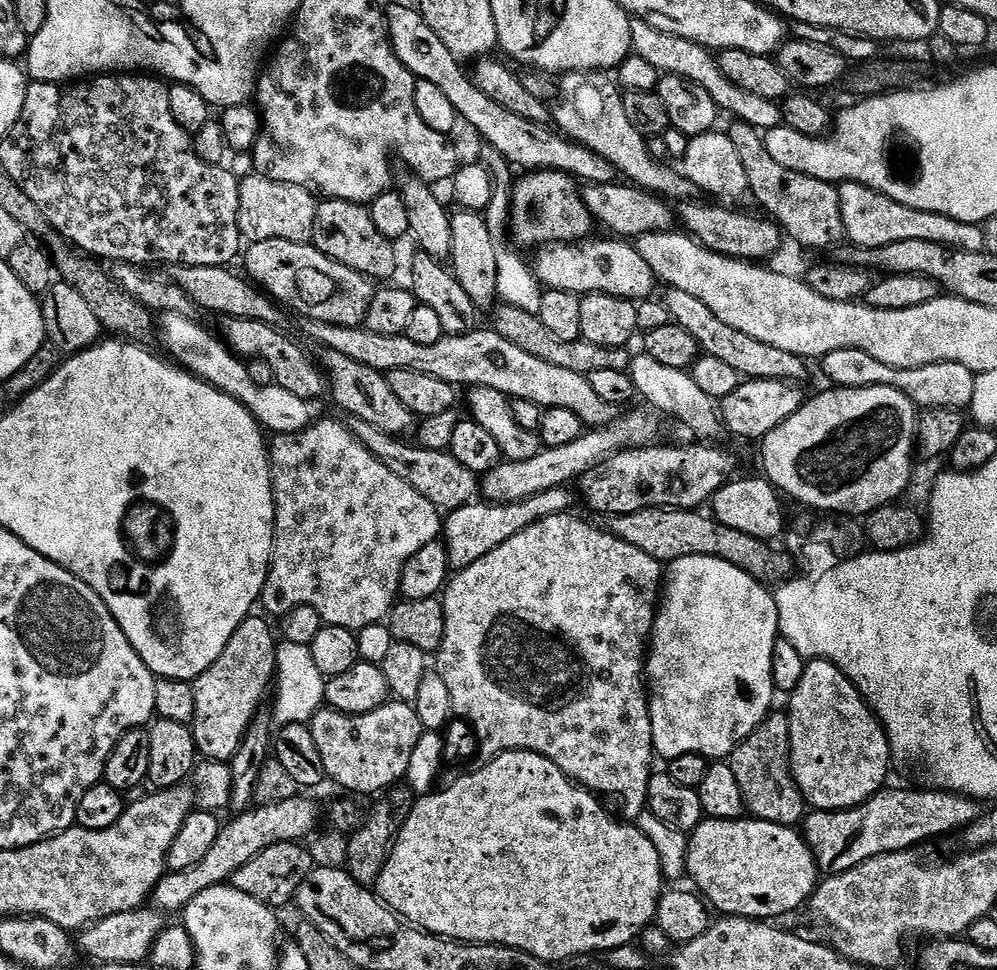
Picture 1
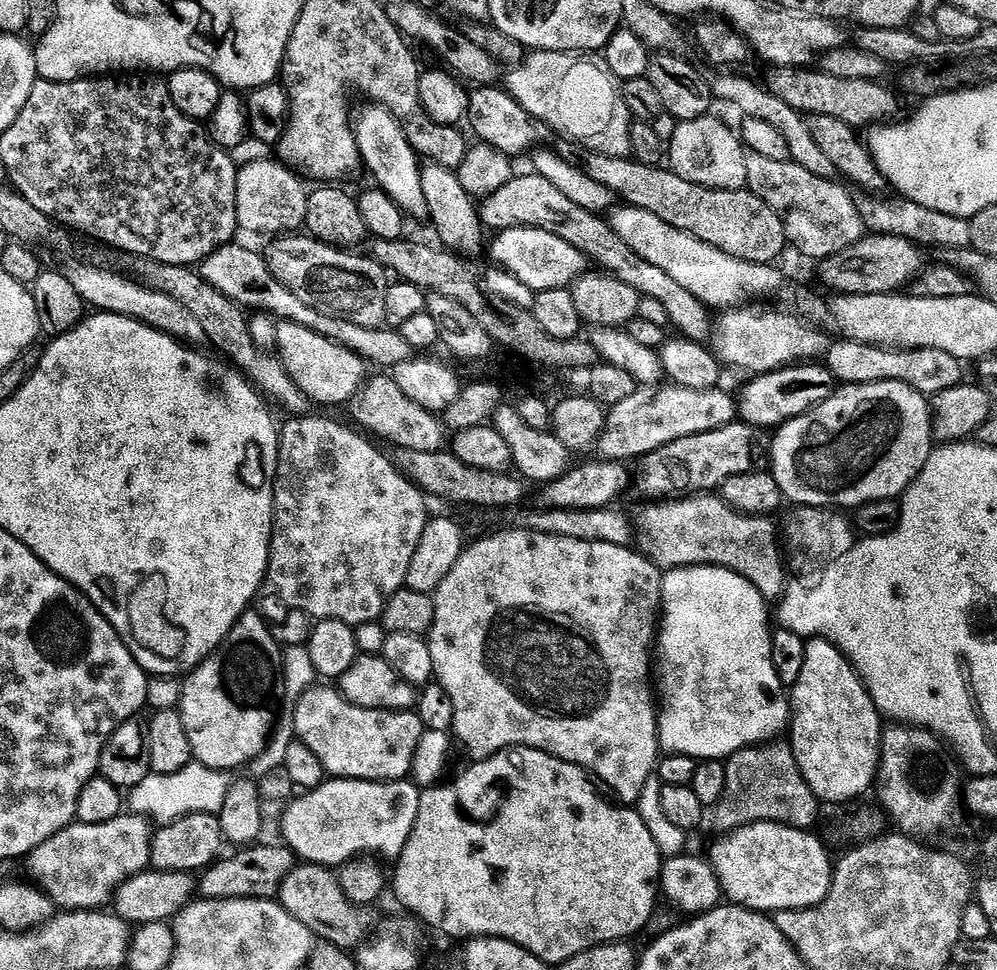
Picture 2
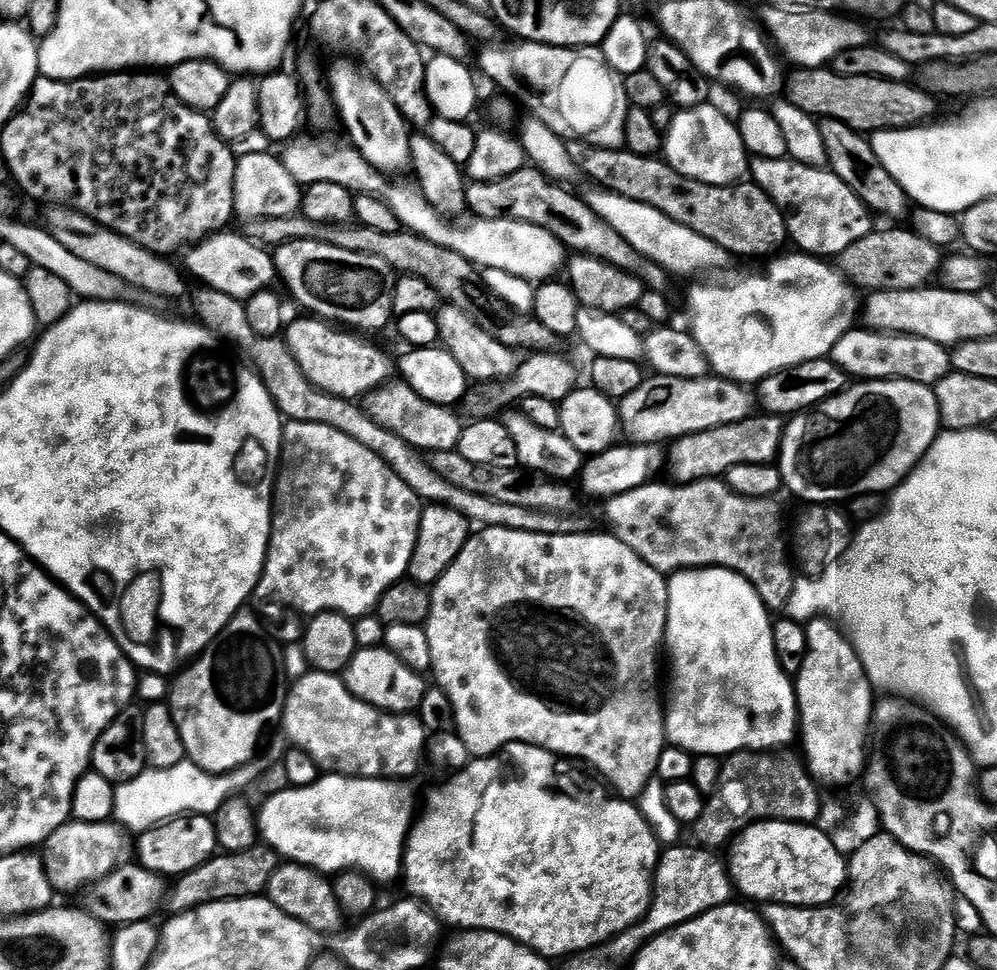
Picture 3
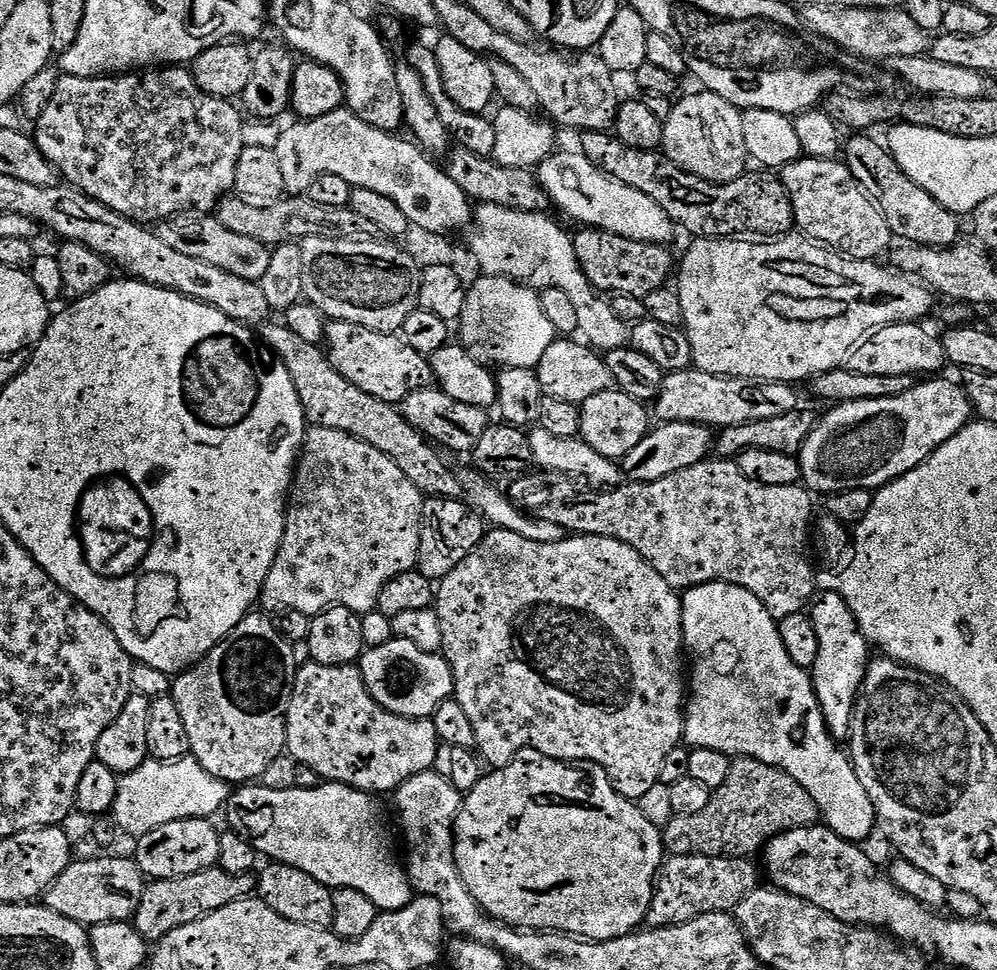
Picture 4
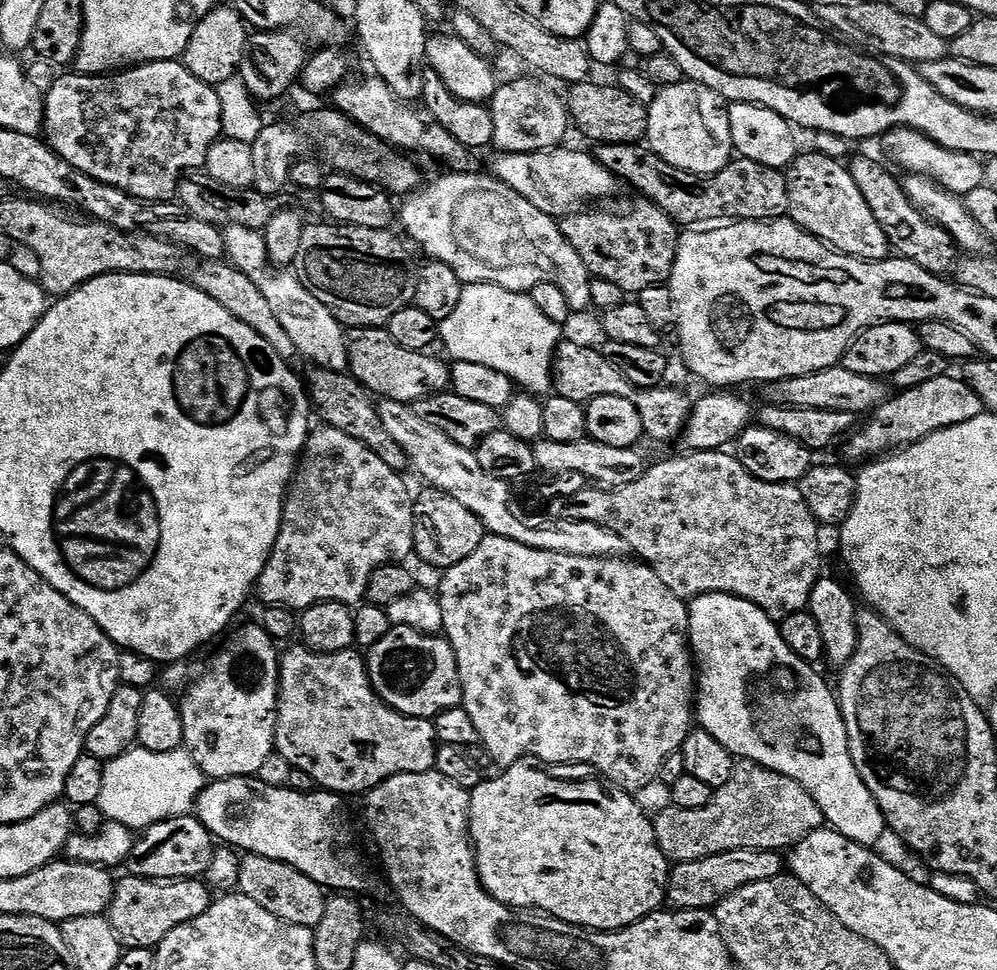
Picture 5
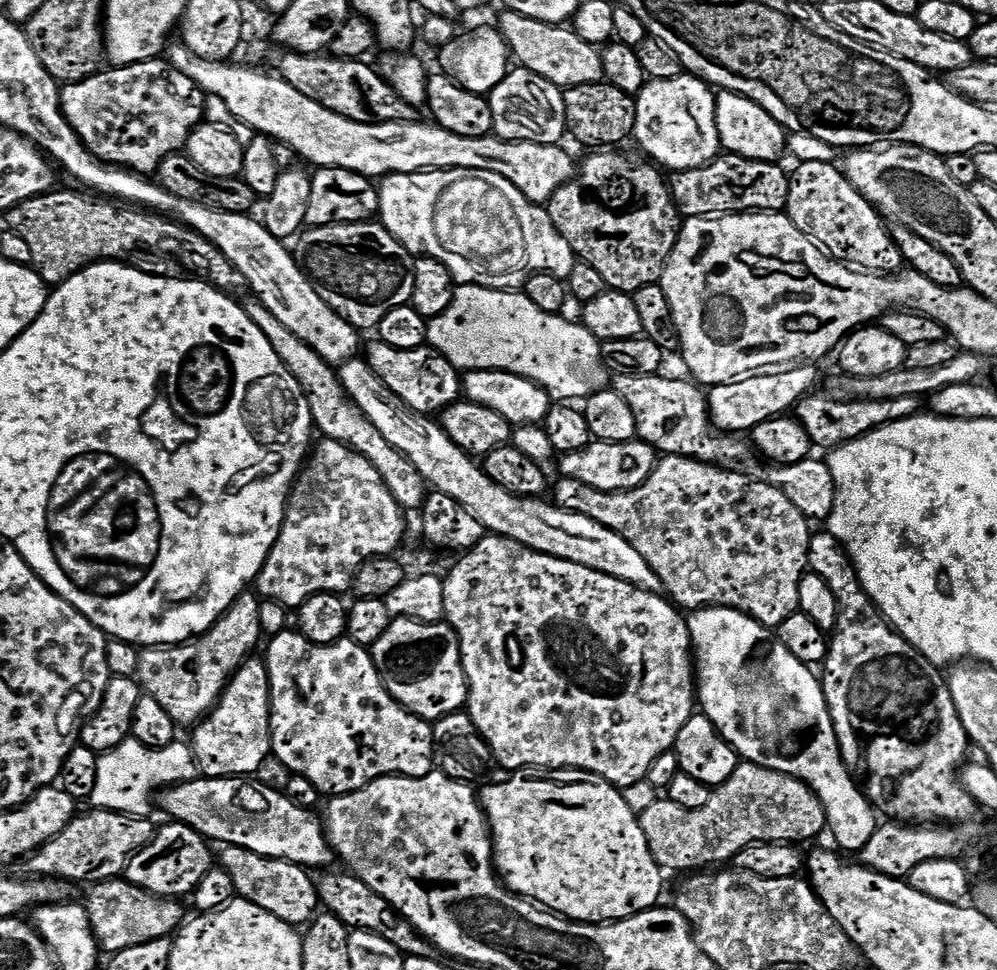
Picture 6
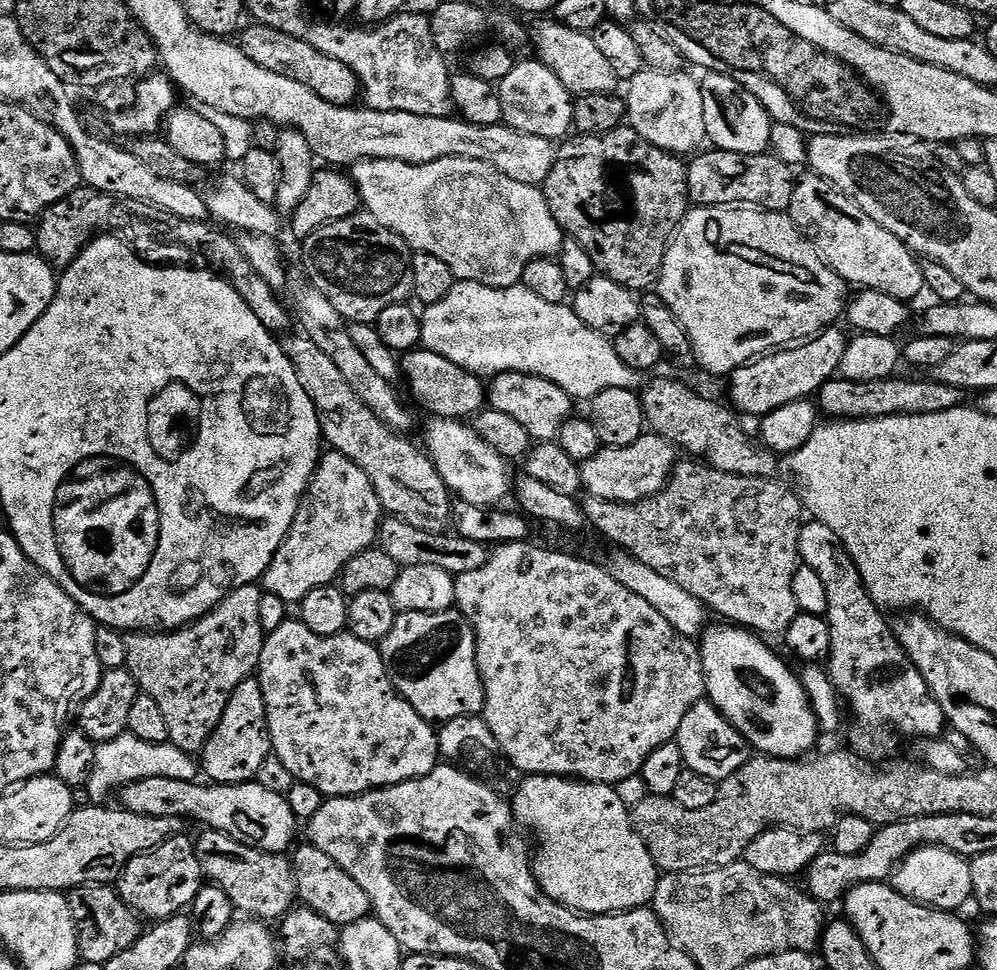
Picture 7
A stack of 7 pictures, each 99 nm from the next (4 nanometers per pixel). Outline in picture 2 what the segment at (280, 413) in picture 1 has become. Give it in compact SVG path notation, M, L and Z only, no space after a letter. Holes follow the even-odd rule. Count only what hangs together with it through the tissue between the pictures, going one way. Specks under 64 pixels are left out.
M72 262L67 265L66 275L70 286L78 290L78 294L84 299L85 305L102 312L113 312L119 316L125 316L131 320L137 320L150 327L165 332L168 336L173 336L188 346L200 346L205 343L204 331L198 326L198 318L182 306L174 298L170 298L161 292L154 292L150 288L145 288L138 280L129 278L127 275L113 272L108 268L95 268L91 264L76 264ZM69 267L69 268L68 268Z

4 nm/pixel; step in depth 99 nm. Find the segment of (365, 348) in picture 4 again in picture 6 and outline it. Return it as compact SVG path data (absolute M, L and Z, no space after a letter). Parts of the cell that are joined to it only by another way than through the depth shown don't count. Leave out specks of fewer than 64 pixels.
M376 338L368 348L366 359L370 370L374 370L374 374L378 374L378 378L382 378L382 382L386 382L386 386L390 386L390 390L398 394L398 398L402 398L406 406L410 406L410 410L439 414L461 399L461 373L442 353L431 346L398 350L394 346L386 346L386 342Z

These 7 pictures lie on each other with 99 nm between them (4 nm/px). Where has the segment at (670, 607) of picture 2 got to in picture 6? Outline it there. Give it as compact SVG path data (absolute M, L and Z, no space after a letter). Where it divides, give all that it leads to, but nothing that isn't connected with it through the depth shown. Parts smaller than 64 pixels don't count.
M719 606L698 608L687 617L687 622L694 653L694 676L698 681L698 704L704 707L701 708L702 715L714 722L718 734L734 746L741 761L790 774L810 786L822 802L828 819L826 828L836 839L835 847L844 854L858 854L862 846L874 838L878 812L856 777L844 765L836 724L828 709L821 677L815 676L809 665L798 662L798 658L794 658L794 654L776 639L773 629L738 610Z

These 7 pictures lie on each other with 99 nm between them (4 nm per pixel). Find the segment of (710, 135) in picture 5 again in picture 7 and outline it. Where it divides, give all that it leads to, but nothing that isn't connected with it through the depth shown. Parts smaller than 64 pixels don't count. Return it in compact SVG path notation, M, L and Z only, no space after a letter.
M645 70L626 84L628 88L628 94L626 93L627 123L635 132L642 134L646 142L681 158L699 153L708 140L706 114L702 110L700 80L688 75L687 71Z

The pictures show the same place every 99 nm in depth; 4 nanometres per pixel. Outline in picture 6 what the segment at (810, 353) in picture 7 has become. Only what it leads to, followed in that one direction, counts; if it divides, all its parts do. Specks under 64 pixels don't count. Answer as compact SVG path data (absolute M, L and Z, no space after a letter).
M800 362L795 366L784 366L779 370L765 370L759 374L731 380L729 384L714 384L707 389L708 415L721 432L748 434L754 426L773 420L795 409L803 396L809 395L816 384L816 372L811 363Z

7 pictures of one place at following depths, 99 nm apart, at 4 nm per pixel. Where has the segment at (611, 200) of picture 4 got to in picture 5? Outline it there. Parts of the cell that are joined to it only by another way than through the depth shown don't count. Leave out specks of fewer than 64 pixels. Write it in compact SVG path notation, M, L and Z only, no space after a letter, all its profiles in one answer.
M569 146L547 148L541 152L501 152L495 153L491 173L510 190L522 194L526 202L538 206L547 216L563 218L583 209L591 200L604 200L612 196L618 187L615 176L601 166L595 155L575 152Z

